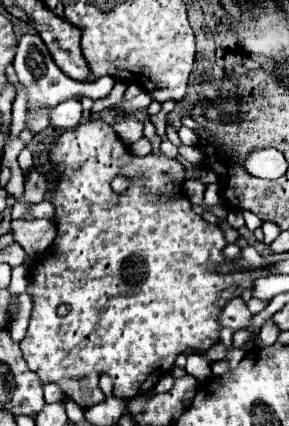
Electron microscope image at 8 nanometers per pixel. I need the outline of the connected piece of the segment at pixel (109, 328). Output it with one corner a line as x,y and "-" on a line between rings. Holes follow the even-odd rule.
86,120
86,122
78,124
74,130
66,130
58,138
58,142
52,144
52,148
50,148
50,160
56,164
56,168
62,174
60,186
58,186
58,190
56,190
56,194
52,198
52,204
56,208
54,224
58,228
58,236
56,236
54,244
40,258
36,258
34,264
32,264
32,268
30,268
28,292
32,294
34,308
32,308
28,332
22,338
22,342
20,342
24,360
26,360
28,368
40,376
42,384
58,384
64,390
64,394
70,400
74,400
80,408
90,408
90,406
100,404
100,402
106,400
104,392
98,388
98,380
100,380
102,374
106,374
106,376
112,378
112,382
114,382
112,394
116,398
122,398
122,400
136,398
140,394
146,394
150,388
154,388
156,382
158,382
158,378
170,374
170,370
174,368
174,360
176,360
176,356
182,350
186,350
186,348
200,348
200,352
204,352
204,350
210,348
212,342
218,340
218,332
220,332
218,314
220,314
220,308
230,298
240,296
244,288
250,288
252,282
254,282
254,278
252,276
220,276
218,272
212,272
212,264
220,264
220,260
226,260
222,256
222,248
226,246
226,240
224,240
224,234
222,234
222,230
218,226
212,226
212,224
204,222
198,214
192,212
192,204
190,204
188,196
182,192
182,186
180,186
186,180
184,178
184,166
180,162
170,160
170,158
162,158
162,156
156,158
152,154
146,156
146,158
132,156
128,152
128,146
124,146
118,140
118,136
114,136
112,126
104,124
102,120
-
118,174
132,178
130,188
122,196
116,194
110,188
110,182

